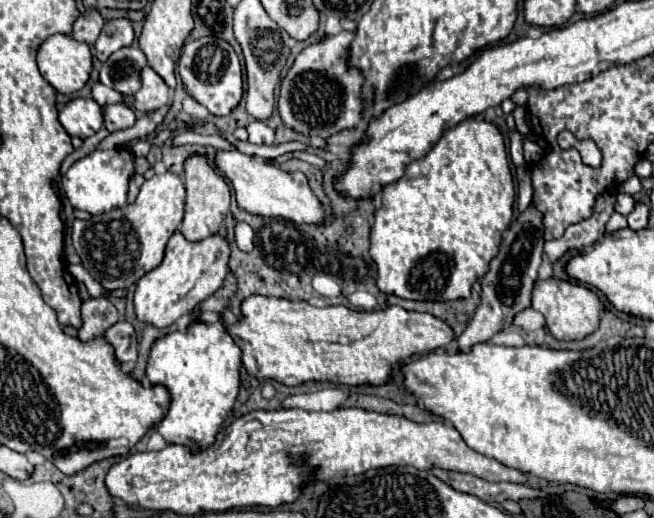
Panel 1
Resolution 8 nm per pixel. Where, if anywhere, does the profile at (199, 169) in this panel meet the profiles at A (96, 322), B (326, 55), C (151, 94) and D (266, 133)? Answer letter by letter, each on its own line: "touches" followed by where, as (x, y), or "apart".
A: apart
B: apart
C: apart
D: apart

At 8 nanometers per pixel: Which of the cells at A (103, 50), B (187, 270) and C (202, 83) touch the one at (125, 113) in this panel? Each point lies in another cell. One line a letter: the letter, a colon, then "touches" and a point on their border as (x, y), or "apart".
A: apart
B: apart
C: apart

